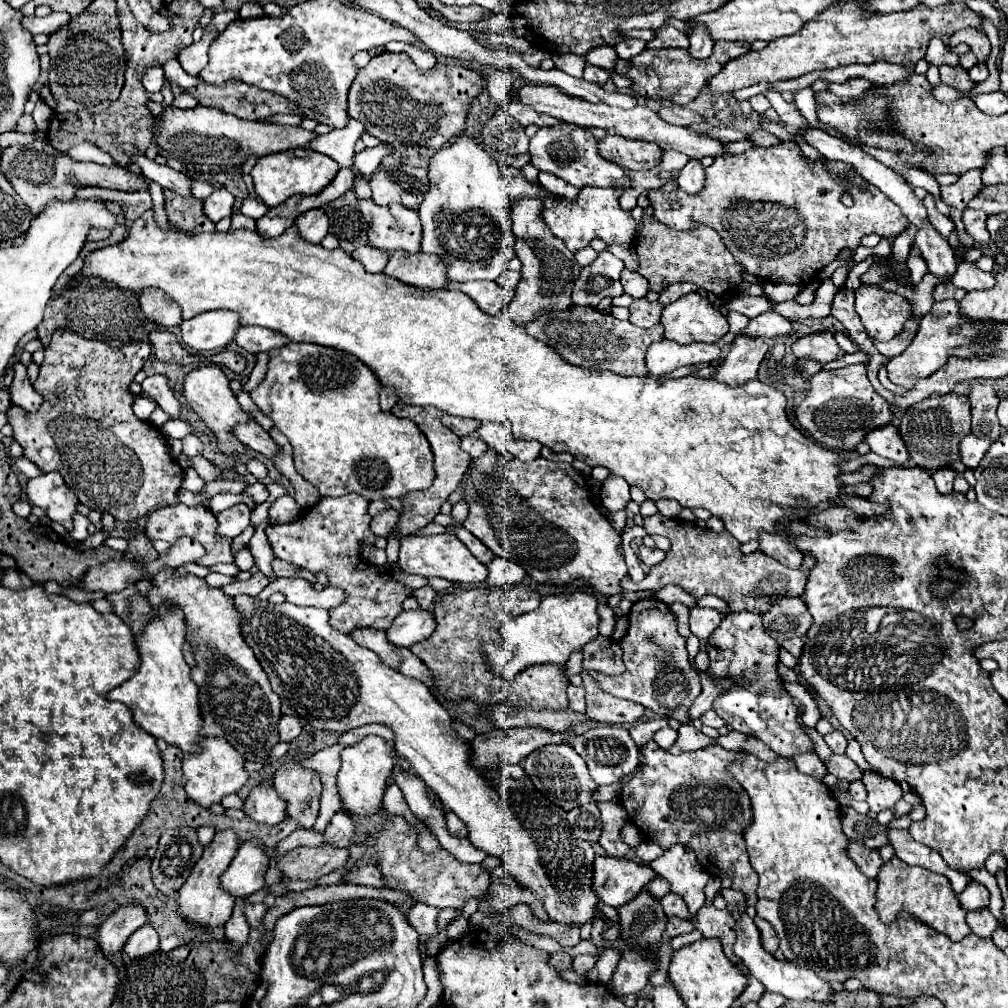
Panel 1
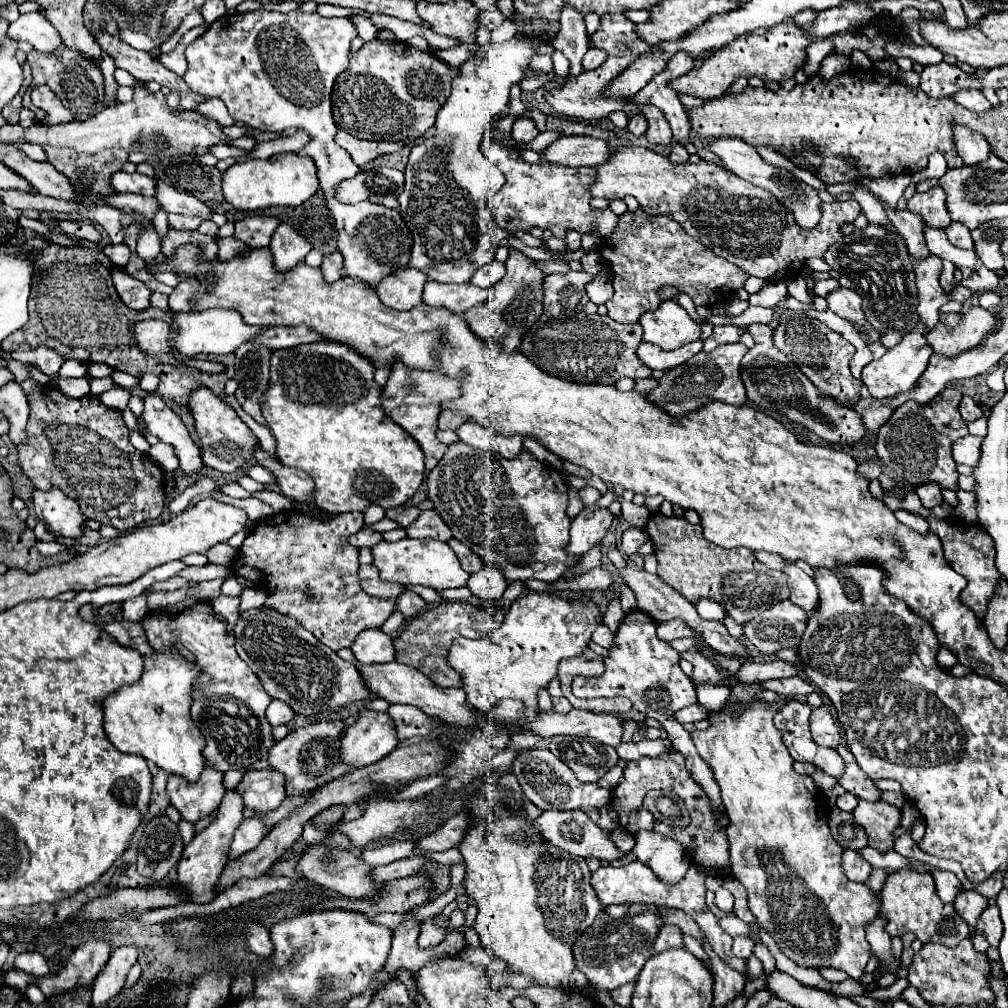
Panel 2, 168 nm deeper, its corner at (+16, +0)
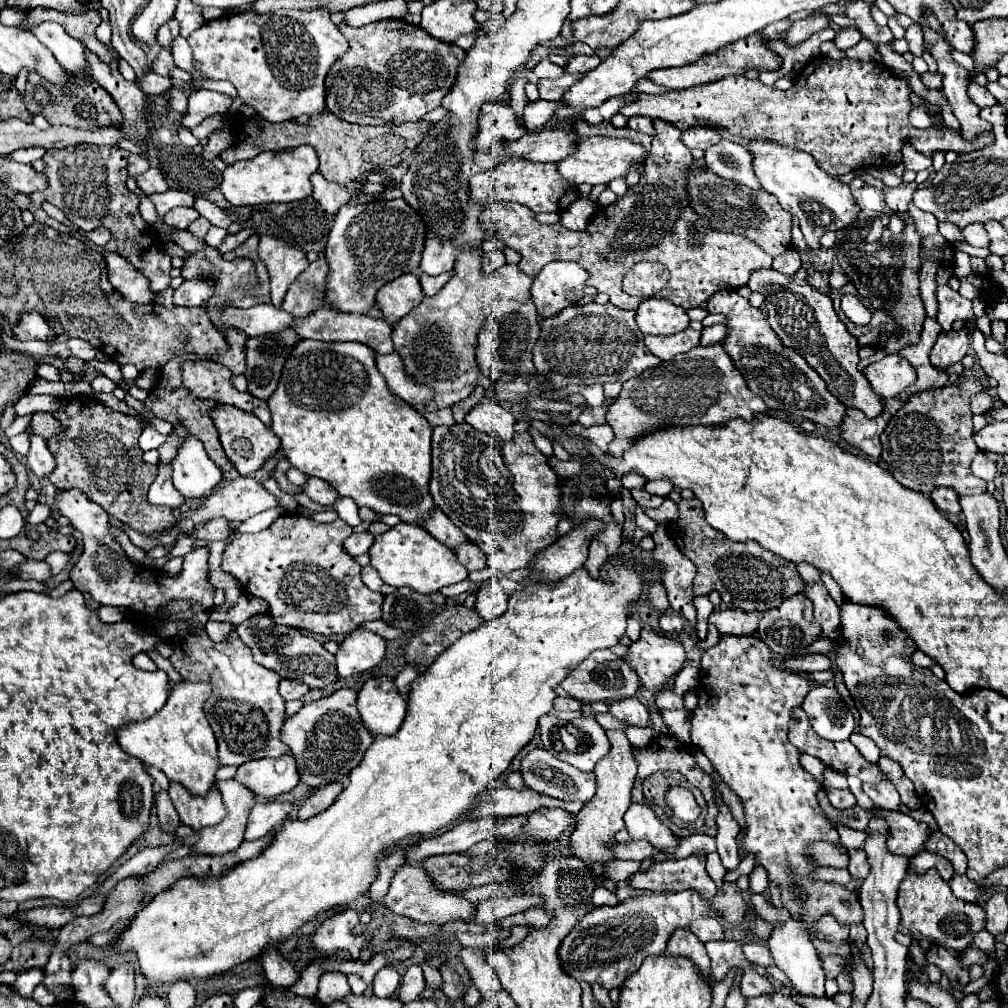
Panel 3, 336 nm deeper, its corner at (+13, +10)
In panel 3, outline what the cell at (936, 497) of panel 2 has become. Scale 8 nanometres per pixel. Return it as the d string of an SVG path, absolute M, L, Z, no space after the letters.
M935 488L929 496L933 500L933 504L945 512L951 512L951 514L959 514L959 498L957 498L957 492L951 490L951 488Z

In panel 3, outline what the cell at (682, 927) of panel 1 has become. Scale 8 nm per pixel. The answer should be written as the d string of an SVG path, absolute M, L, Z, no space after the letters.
M677 928L669 942L667 942L667 954L675 956L687 956L695 962L695 966L707 976L709 974L709 958L705 952L705 946L697 940L697 936L689 928Z

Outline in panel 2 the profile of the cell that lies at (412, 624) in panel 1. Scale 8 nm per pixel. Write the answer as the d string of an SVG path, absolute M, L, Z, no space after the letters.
M380 628L360 632L350 646L358 664L384 664L394 660L394 642Z

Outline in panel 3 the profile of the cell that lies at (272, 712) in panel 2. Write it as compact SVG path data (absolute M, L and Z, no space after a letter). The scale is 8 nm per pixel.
M281 680L281 684L279 684L279 692L281 692L281 698L287 702L287 700L301 700L309 690L307 690L307 686L303 686L301 682Z

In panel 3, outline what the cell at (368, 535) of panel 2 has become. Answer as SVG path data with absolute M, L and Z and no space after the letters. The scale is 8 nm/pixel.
M365 530L365 532L353 532L353 534L345 540L343 546L345 546L345 550L347 550L351 556L359 556L359 554L363 554L363 552L369 552L373 540L375 540L375 536L373 536L371 532L367 534L367 530Z

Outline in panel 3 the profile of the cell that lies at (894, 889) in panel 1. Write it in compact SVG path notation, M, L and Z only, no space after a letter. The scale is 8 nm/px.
M935 868L925 874L907 872L903 882L899 884L897 906L901 910L899 932L909 934L917 940L929 940L933 944L941 944L953 950L965 950L971 946L973 936L985 928L985 912L979 904L967 904L953 896L949 884L939 876Z

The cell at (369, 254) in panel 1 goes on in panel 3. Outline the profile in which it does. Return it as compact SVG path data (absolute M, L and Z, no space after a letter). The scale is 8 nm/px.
M319 254L315 262L309 264L309 268L291 284L291 288L285 294L283 308L287 308L293 316L305 316L311 310L323 306L323 300L315 300L315 294L319 290L325 290L327 280L327 260L325 254Z

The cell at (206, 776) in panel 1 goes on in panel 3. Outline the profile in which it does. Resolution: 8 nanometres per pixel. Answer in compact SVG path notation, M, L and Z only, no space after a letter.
M171 782L169 796L179 812L181 822L195 830L217 824L225 814L225 806L221 800L221 792L217 790L217 784L213 784L205 796L191 796L191 792L183 788L183 784Z

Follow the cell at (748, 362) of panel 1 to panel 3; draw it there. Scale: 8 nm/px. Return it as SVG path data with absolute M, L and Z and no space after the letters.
M723 344L697 346L695 350L675 356L671 362L661 362L659 366L645 370L639 378L631 378L623 384L621 394L607 412L607 422L615 432L615 440L609 444L609 454L623 454L633 438L639 438L661 426L713 426L735 416L751 420L757 412L769 410L765 402L747 388Z

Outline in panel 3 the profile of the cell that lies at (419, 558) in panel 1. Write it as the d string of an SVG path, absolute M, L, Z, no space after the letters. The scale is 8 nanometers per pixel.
M401 522L393 526L389 532L375 536L369 554L371 554L371 566L379 572L381 580L395 588L409 586L423 594L431 594L441 590L443 586L463 582L469 576L469 570L457 560L455 552L449 546L435 540L425 528L417 524Z

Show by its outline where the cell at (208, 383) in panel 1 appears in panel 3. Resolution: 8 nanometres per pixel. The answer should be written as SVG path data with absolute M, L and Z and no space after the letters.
M219 404L215 406L215 410L211 410L211 420L215 422L215 428L219 432L219 440L225 450L225 456L229 458L229 462L237 468L241 476L249 476L255 470L259 470L261 464L279 448L279 438L271 432L271 428L267 428L251 412L243 412L229 404Z

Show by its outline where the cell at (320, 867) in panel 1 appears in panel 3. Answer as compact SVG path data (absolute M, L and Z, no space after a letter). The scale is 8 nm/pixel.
M403 864L397 868L397 872L391 880L389 892L385 894L385 900L381 900L381 902L383 902L383 906L393 910L395 914L409 916L411 920L417 920L417 922L445 924L445 922L453 922L453 920L469 920L475 916L473 906L465 898L461 898L453 892L435 890L427 872L421 870L419 866L413 866L413 864Z

